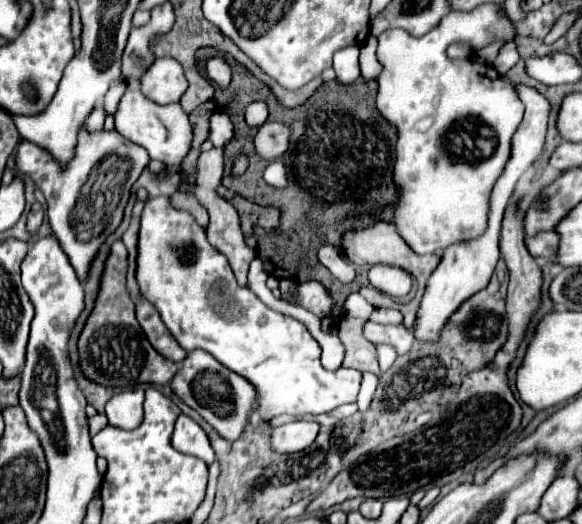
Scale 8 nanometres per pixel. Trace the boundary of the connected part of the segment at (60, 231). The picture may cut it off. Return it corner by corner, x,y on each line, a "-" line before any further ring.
82,129
78,133
76,157
70,161
70,165
66,169
60,169
58,163
54,163
52,155
48,151
40,149
38,145
34,145
30,141
20,143
18,153
16,153
16,165
20,171
28,173
34,179
36,187
44,193
44,197
48,201
48,219
50,219
52,233
56,235
62,249
70,257
70,263
76,269
80,281
86,281
88,271
92,267
92,261
96,259
96,255
98,255
100,247
104,245
104,241
108,239
108,235
112,235
120,227
122,217
124,217
124,207
130,199
130,189
136,183
136,179
140,177
140,173
146,169
148,161
150,159
146,155
146,151
142,147
130,143
122,135
118,135
118,131
110,131
110,133
100,131
98,135
90,135
86,129

